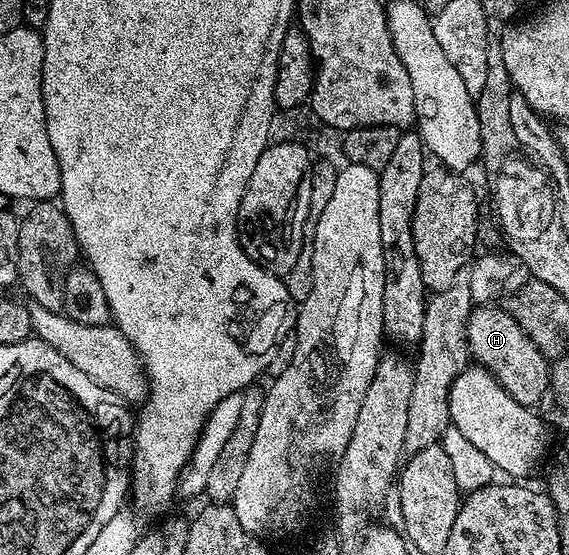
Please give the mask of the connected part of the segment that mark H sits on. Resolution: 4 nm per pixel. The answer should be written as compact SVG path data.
M491 305L472 308L467 316L467 351L470 360L480 369L488 369L495 376L497 383L501 383L503 390L510 397L515 397L517 403L528 407L539 407L543 396L549 393L549 361L525 333L521 326L511 317L506 308L494 309Z

